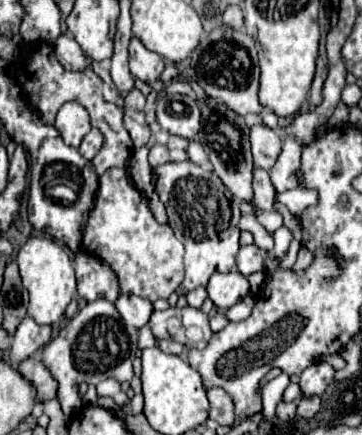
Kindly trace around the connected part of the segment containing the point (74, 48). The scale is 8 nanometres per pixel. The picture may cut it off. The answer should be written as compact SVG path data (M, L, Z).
M59 36L59 40L55 40L55 44L53 44L53 52L55 52L57 60L63 64L63 68L67 68L67 70L87 68L87 56L79 48L79 44L69 36Z

